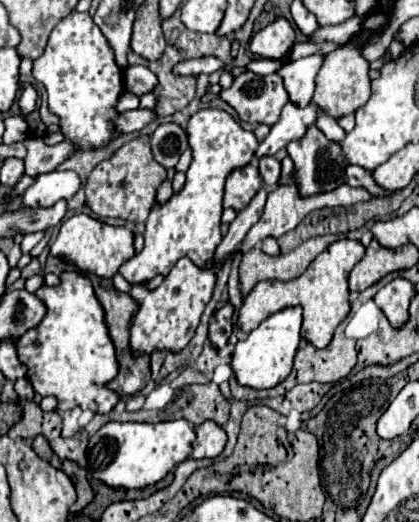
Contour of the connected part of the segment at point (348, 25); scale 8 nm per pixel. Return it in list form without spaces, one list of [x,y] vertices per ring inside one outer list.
[[[353,16],[337,26],[325,26],[319,28],[317,32],[313,32],[309,36],[309,42],[335,42],[335,44],[345,44],[351,40],[351,36],[355,36],[361,30],[361,22],[363,18]]]

